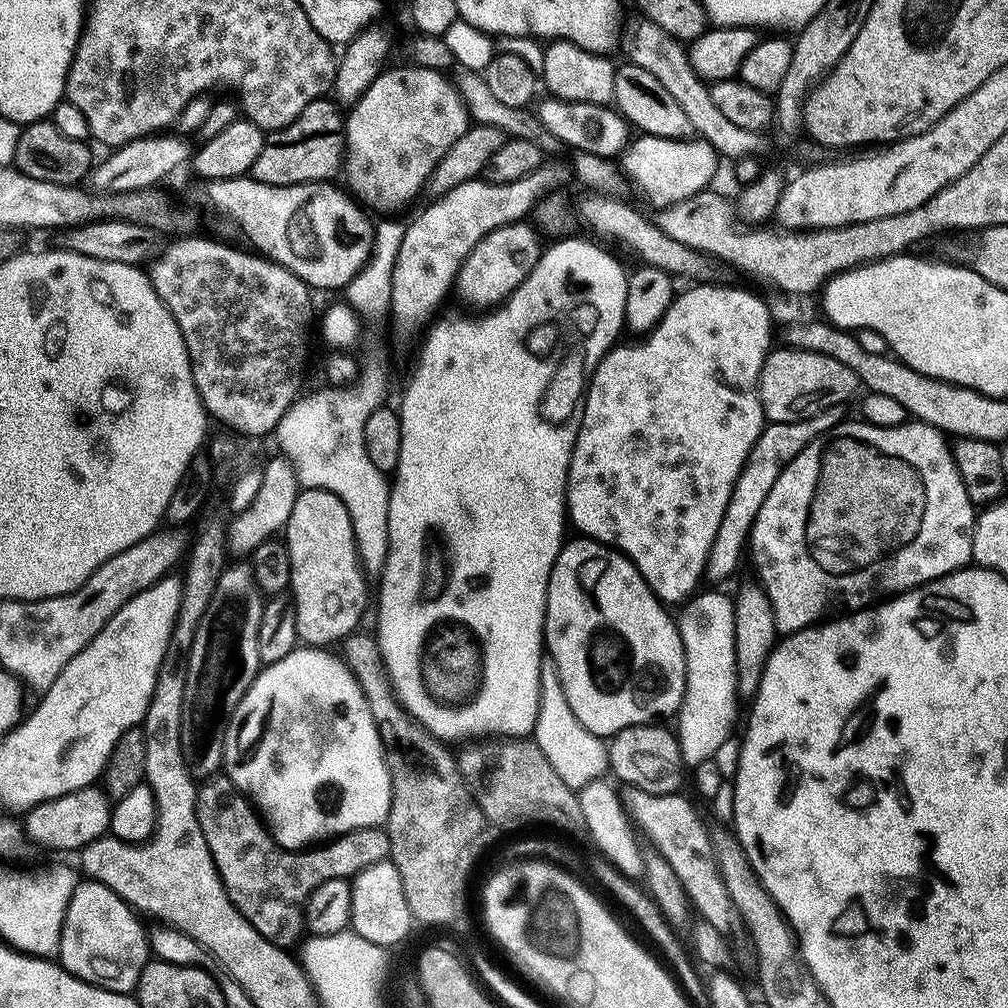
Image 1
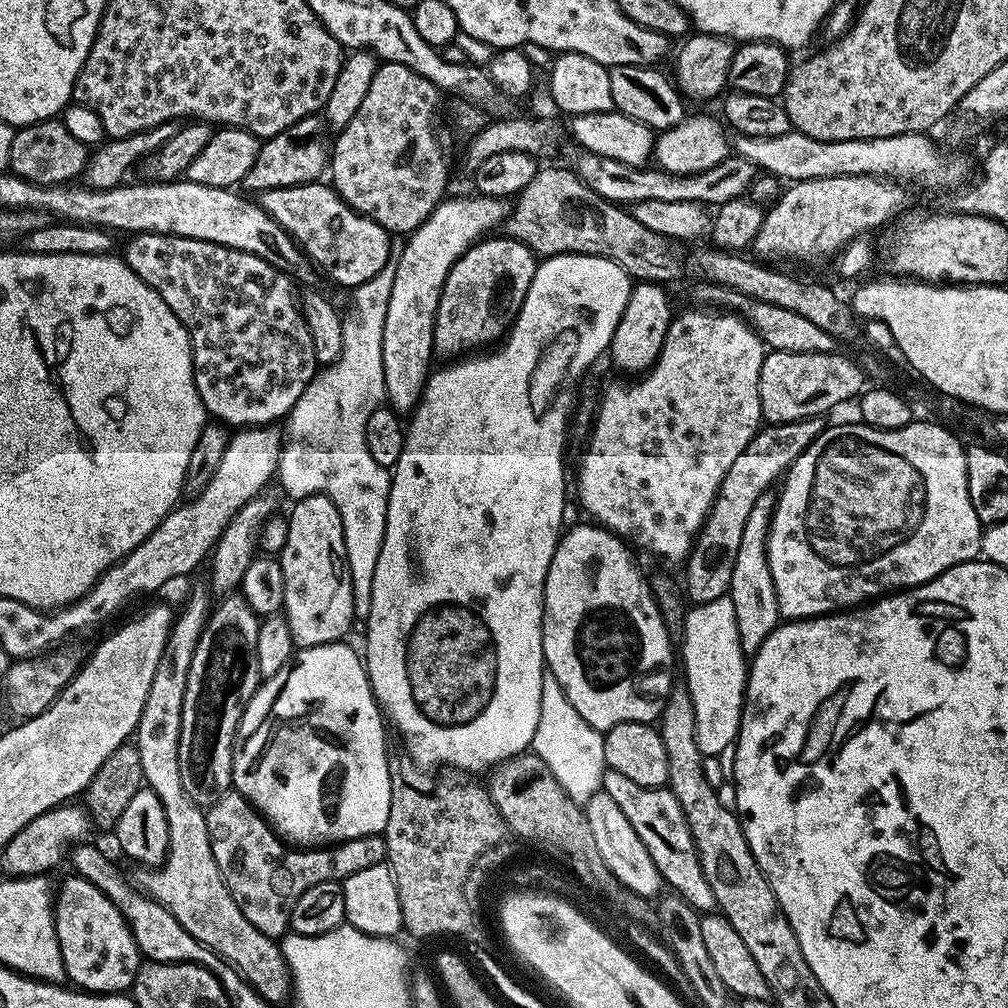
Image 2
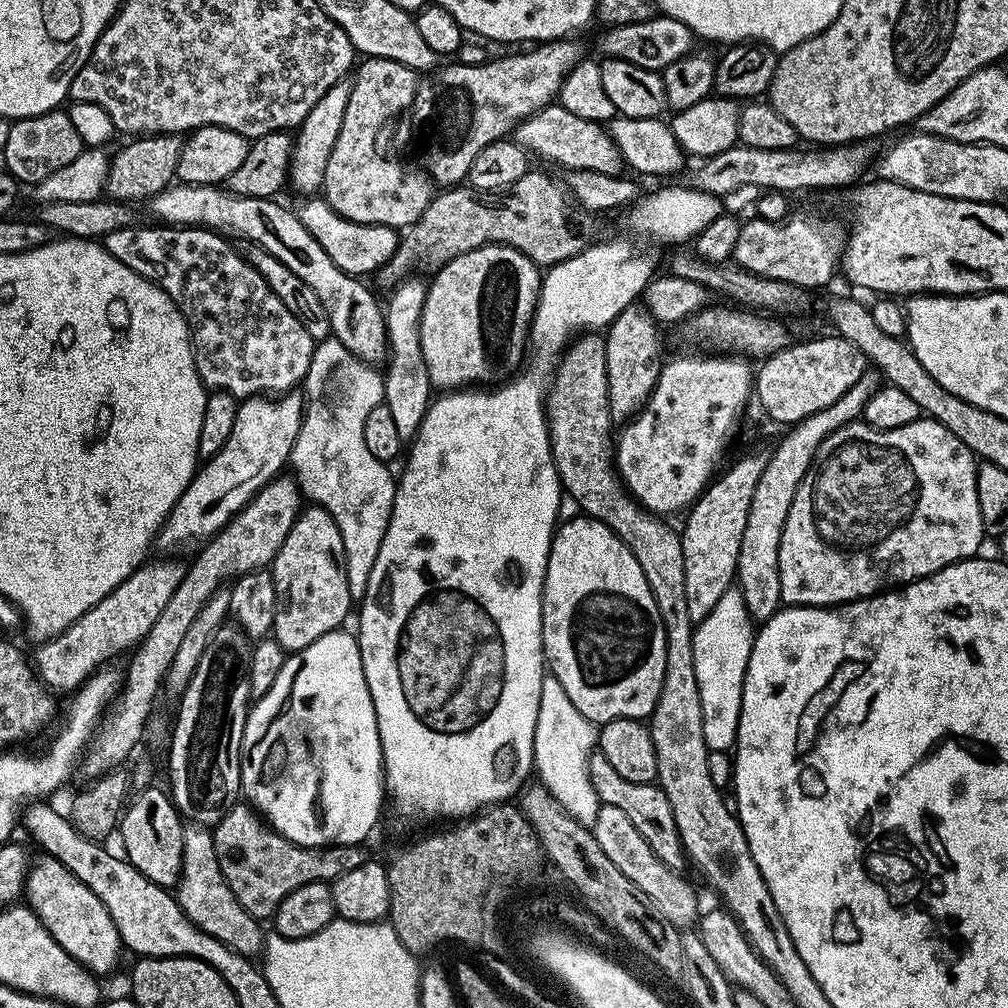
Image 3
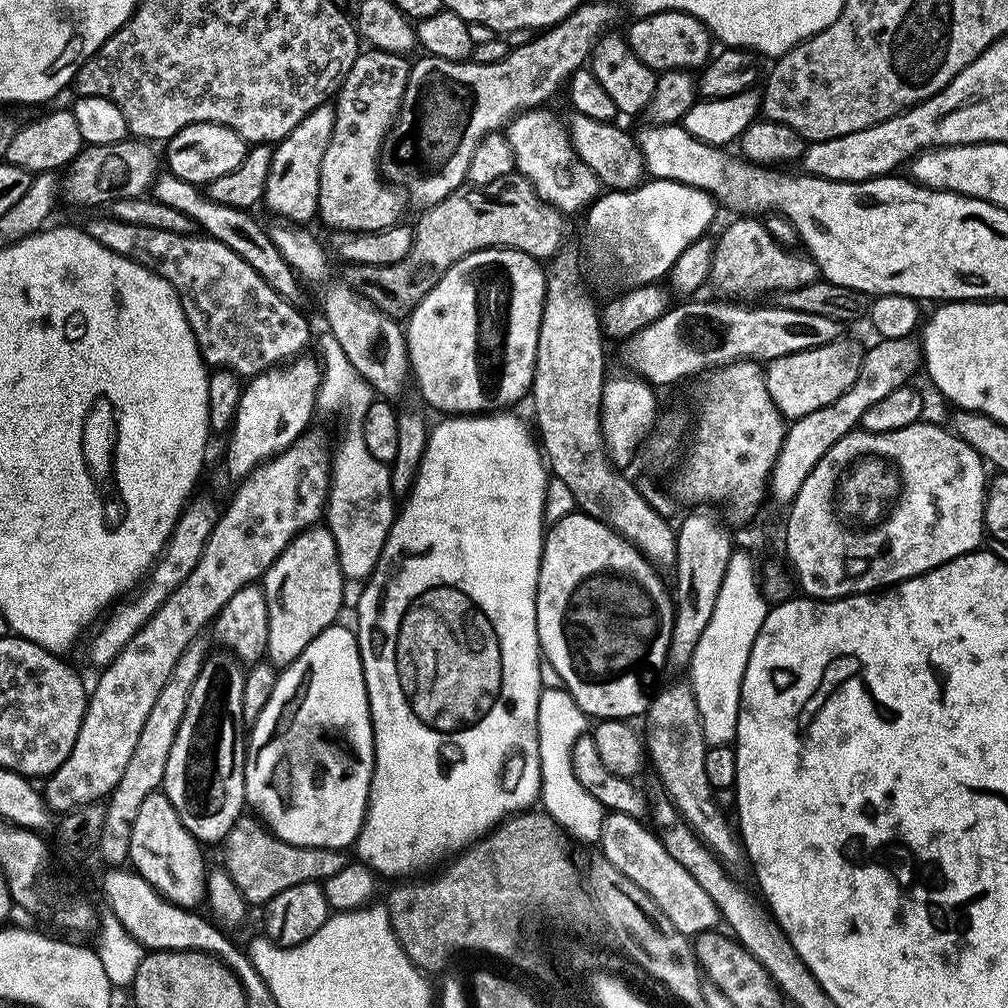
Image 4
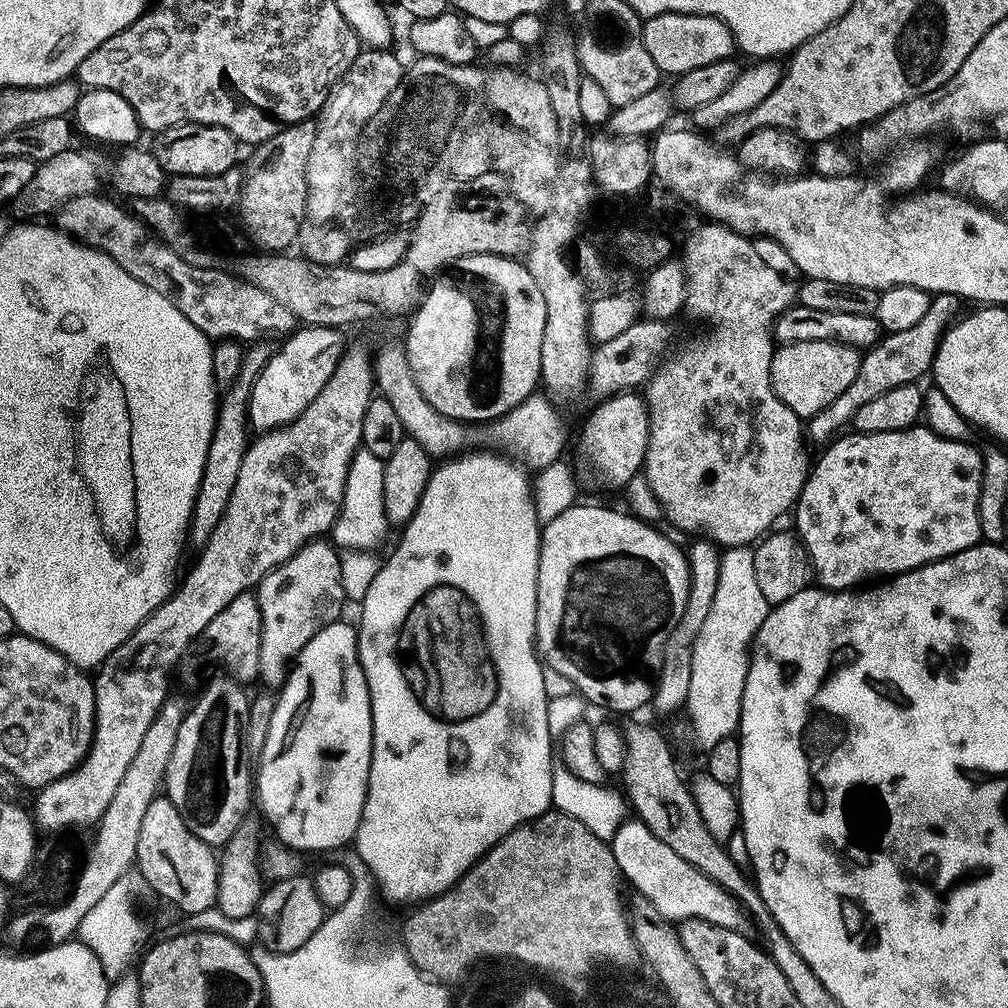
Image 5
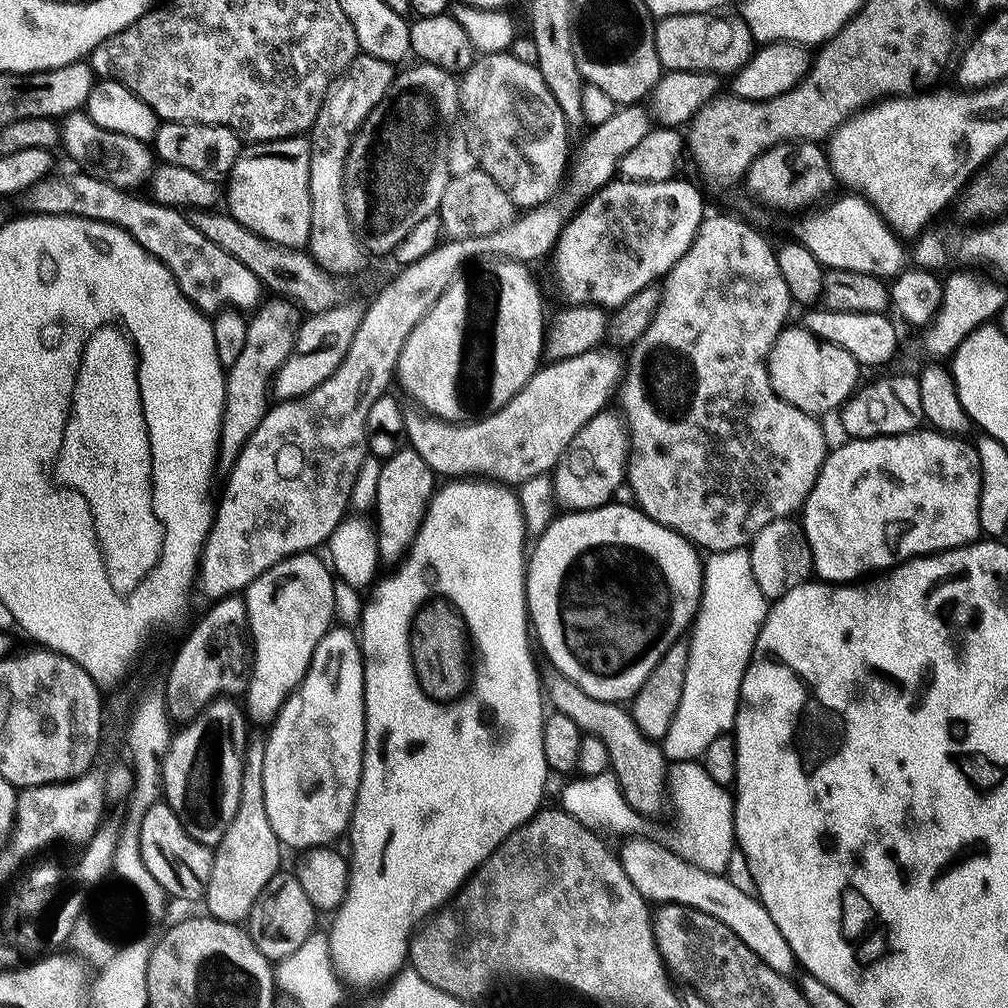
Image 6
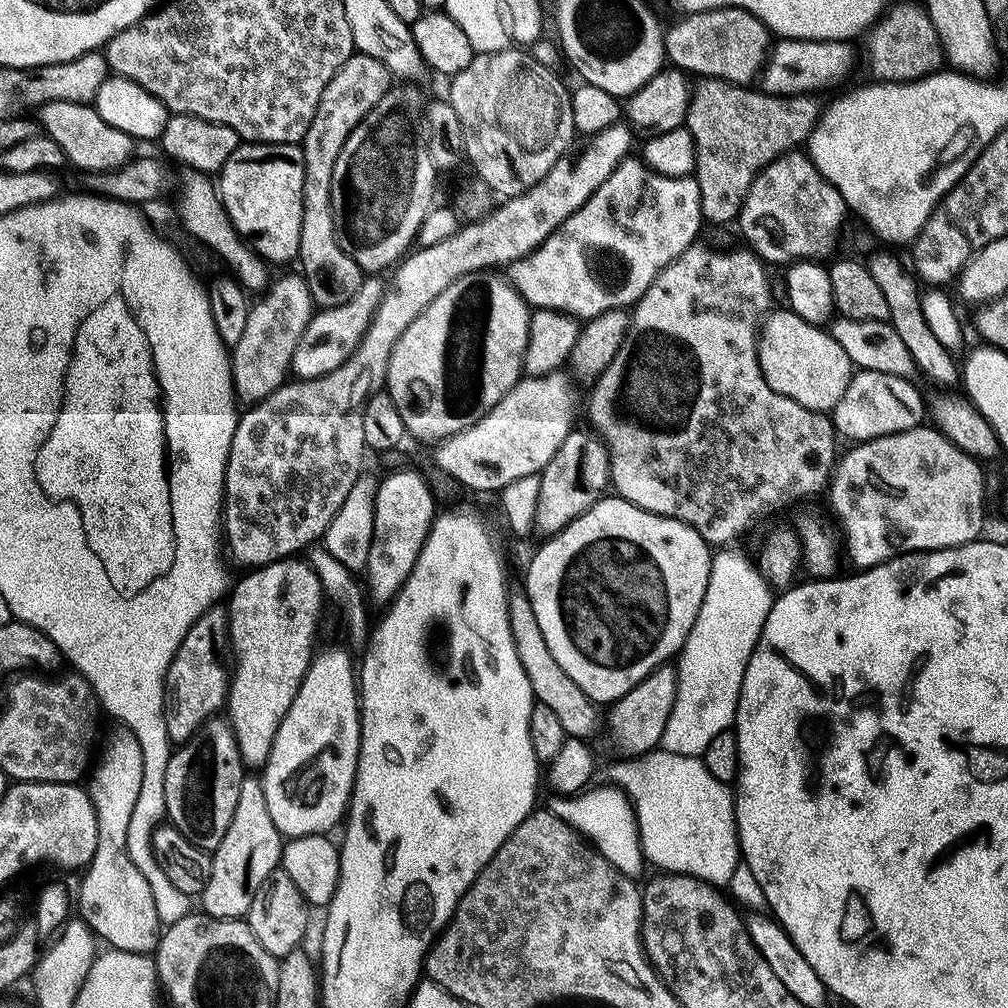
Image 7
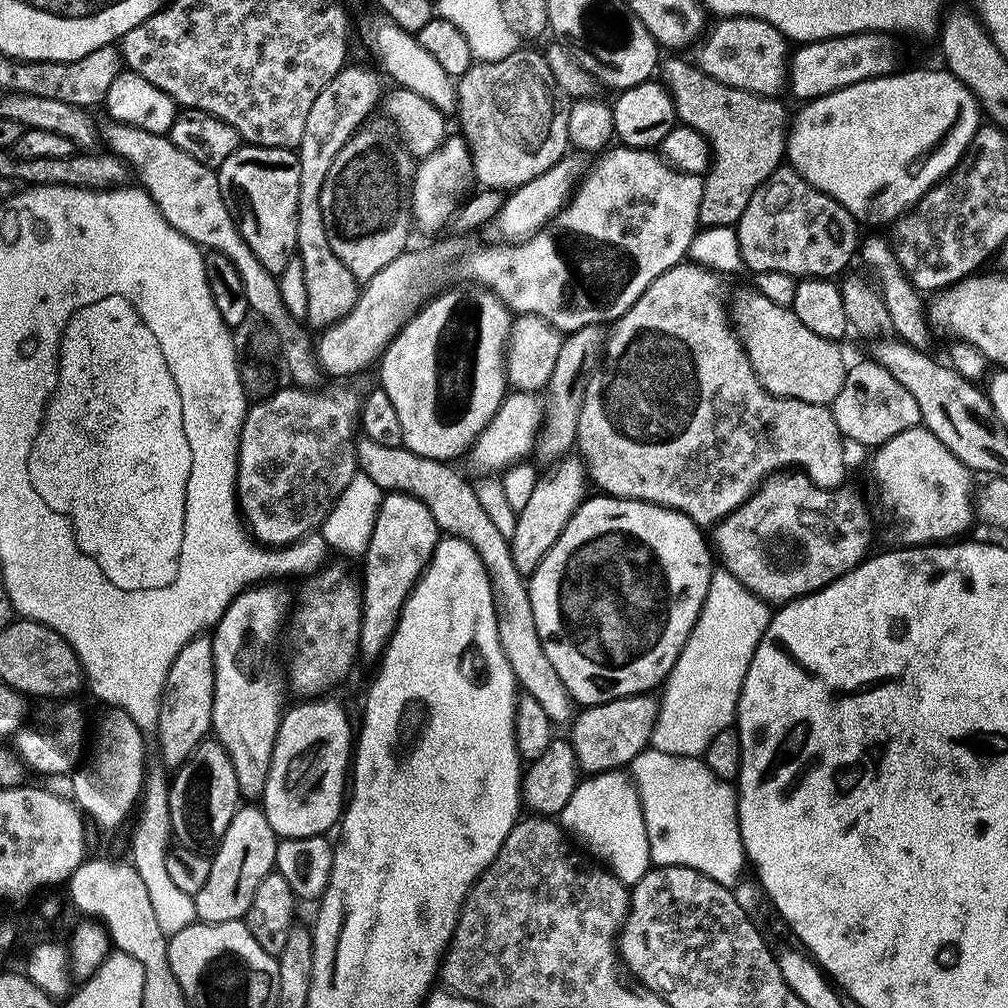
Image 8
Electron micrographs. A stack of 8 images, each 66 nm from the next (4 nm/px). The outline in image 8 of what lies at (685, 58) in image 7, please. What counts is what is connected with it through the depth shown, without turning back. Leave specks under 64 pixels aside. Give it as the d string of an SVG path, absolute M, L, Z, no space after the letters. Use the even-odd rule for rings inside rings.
M729 16L715 22L717 24L707 29L695 49L696 67L710 74L710 78L726 82L726 86L756 92L759 96L779 97L788 82L790 44L786 37L777 28L770 26L770 22L753 16Z

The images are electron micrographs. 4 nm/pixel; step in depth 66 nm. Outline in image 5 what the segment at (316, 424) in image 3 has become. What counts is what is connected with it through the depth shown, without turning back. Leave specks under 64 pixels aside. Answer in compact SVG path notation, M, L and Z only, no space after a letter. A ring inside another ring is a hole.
M361 448L352 457L339 514L330 530L331 539L339 549L347 551L372 550L388 530L383 501L384 474L384 461L371 454L370 451Z

